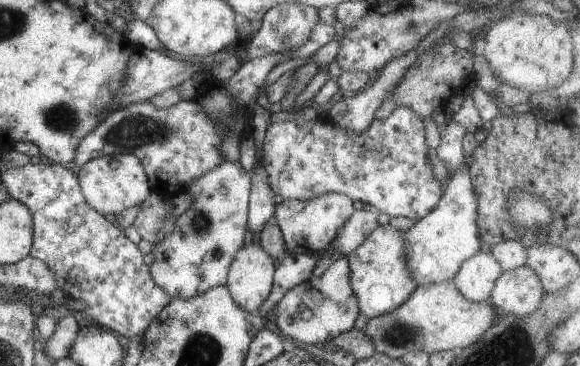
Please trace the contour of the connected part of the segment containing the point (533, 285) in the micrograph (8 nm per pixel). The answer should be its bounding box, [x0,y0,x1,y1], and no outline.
[487,265,543,317]

